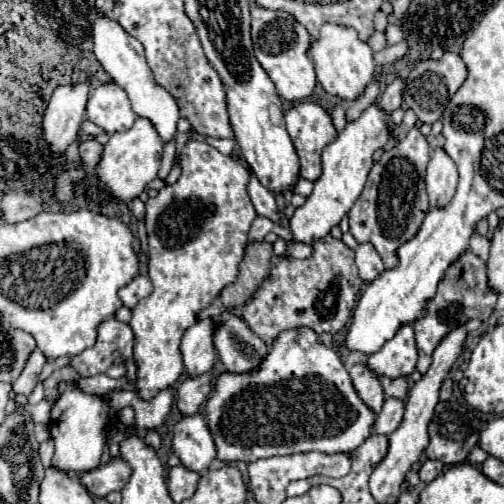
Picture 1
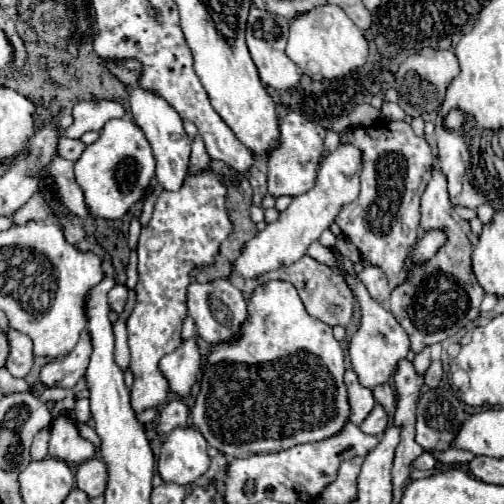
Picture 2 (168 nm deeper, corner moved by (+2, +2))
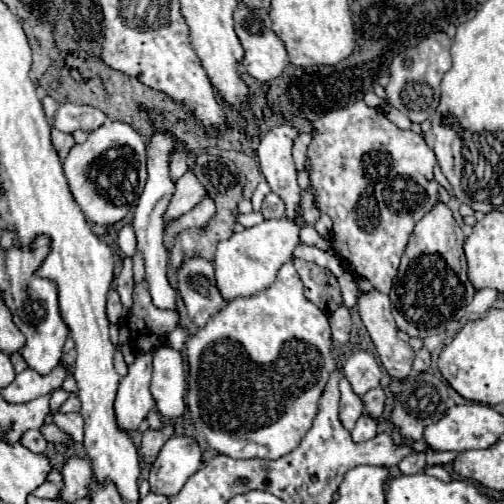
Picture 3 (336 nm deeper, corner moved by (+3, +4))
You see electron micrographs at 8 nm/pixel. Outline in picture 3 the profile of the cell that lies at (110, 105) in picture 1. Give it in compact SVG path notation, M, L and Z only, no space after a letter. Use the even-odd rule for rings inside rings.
M65 103L65 105L59 105L55 113L55 127L63 133L73 133L77 129L91 133L97 127L101 127L105 119L107 119L105 113L99 111L97 107Z

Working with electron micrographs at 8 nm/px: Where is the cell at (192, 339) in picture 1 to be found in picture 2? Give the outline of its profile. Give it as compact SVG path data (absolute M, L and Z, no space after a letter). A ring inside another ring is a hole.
M184 341L176 351L164 355L158 367L162 377L168 381L170 391L182 399L188 397L200 371L200 351L196 341Z

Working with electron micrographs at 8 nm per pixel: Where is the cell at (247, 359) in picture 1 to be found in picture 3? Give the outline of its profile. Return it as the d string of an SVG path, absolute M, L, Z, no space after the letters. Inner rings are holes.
M187 259L179 269L177 287L187 307L187 315L197 327L205 325L213 313L219 313L227 305L213 281L213 263L207 259Z

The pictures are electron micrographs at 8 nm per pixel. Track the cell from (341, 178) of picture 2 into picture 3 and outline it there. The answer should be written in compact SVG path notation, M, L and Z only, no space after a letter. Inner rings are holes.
M313 187L301 193L301 205L297 209L297 217L281 217L281 219L267 219L261 225L245 229L241 233L233 233L227 241L217 245L215 253L215 279L217 287L227 301L243 295L255 295L257 291L269 287L275 281L275 275L285 261L293 257L295 247L299 245L299 231L301 225L315 225L321 217L317 195Z

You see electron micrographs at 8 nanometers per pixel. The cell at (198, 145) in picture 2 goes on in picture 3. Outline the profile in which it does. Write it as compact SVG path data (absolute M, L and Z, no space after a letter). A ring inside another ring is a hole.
M189 169L181 179L177 179L175 183L175 195L165 211L165 221L175 219L187 211L191 211L205 195L203 185L197 181L197 175L193 173L193 169Z

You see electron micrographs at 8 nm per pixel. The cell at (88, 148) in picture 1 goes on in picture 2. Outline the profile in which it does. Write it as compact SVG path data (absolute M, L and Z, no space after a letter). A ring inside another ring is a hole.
M60 137L60 141L58 141L58 155L60 155L62 159L68 159L68 161L76 161L76 159L82 155L84 147L86 147L86 145L84 145L82 141L78 141L78 139Z

